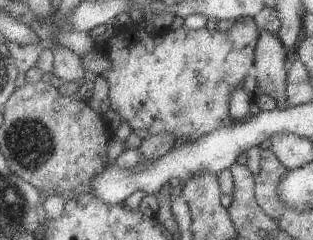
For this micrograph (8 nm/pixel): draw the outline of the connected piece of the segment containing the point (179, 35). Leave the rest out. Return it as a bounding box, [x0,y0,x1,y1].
[99,17,260,144]

